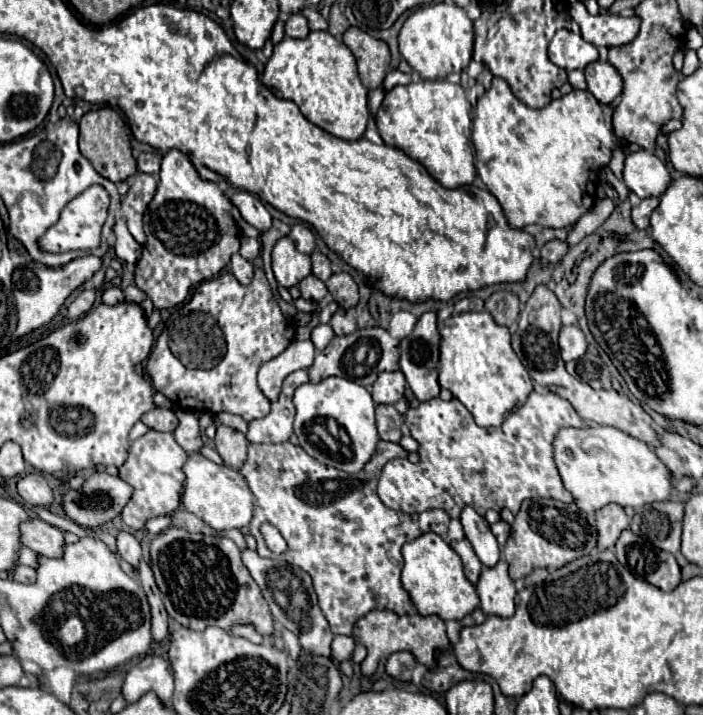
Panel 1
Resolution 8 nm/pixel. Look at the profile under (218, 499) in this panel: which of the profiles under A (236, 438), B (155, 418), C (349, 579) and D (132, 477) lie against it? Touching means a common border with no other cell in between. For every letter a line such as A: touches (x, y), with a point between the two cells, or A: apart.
A: touches (231, 466)
B: apart
C: touches (251, 492)
D: touches (184, 480)

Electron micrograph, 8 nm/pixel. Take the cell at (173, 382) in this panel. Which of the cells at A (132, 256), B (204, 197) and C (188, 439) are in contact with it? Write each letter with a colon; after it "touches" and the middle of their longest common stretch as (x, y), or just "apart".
A: apart
B: touches (197, 286)
C: touches (189, 408)

